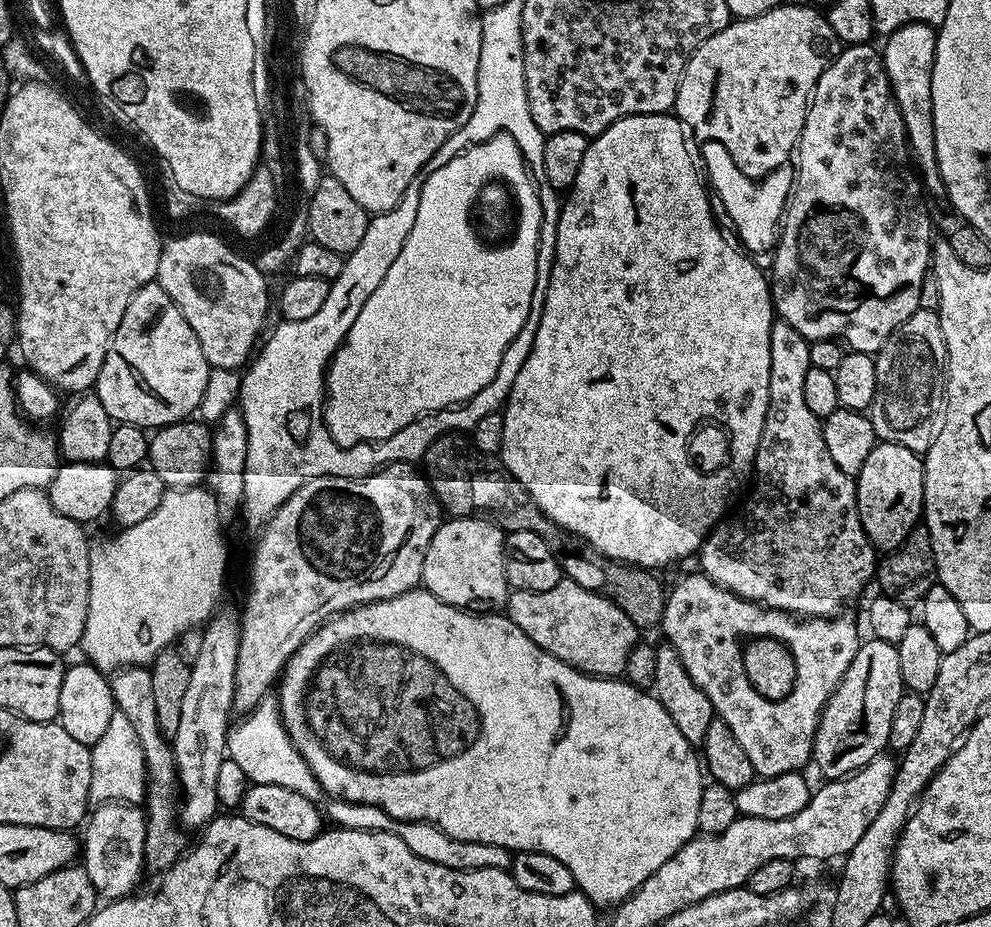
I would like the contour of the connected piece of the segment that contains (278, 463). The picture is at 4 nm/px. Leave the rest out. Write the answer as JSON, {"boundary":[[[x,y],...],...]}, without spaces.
{"boundary":[[[414,194],[412,202],[399,200],[390,210],[375,213],[368,221],[366,234],[362,234],[362,242],[358,242],[353,252],[347,253],[342,274],[329,283],[326,302],[322,302],[318,314],[314,314],[314,318],[302,318],[302,322],[280,322],[268,341],[267,338],[263,341],[265,344],[264,349],[263,344],[259,349],[260,357],[258,352],[247,365],[240,381],[238,399],[238,409],[245,418],[246,434],[249,435],[242,520],[244,518],[253,530],[267,522],[278,506],[282,506],[282,502],[286,502],[286,498],[290,498],[290,494],[294,494],[294,490],[308,480],[319,476],[368,476],[385,464],[423,461],[426,450],[438,437],[456,434],[459,428],[471,430],[478,418],[486,418],[486,414],[507,404],[508,391],[514,378],[518,378],[518,370],[522,370],[522,362],[530,354],[542,314],[552,269],[551,253],[556,248],[556,232],[552,224],[548,224],[548,228],[540,228],[538,234],[540,276],[536,276],[536,300],[532,300],[532,316],[528,316],[528,324],[524,324],[520,340],[510,342],[502,358],[502,366],[498,366],[498,374],[494,374],[491,382],[482,386],[478,394],[463,404],[444,408],[441,412],[431,412],[428,416],[419,416],[410,422],[410,426],[402,426],[398,434],[390,434],[390,438],[378,440],[375,444],[355,444],[352,448],[343,448],[334,442],[330,430],[324,425],[328,365],[348,337],[350,326],[354,326],[354,318],[362,314],[366,298],[370,298],[370,294],[382,286],[386,270],[394,266],[394,258],[398,258],[414,226],[414,218],[418,218],[419,201],[420,194]]]}

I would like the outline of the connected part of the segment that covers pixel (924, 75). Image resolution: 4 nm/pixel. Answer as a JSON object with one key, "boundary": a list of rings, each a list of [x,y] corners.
{"boundary":[[[903,24],[898,30],[887,33],[888,40],[882,47],[884,69],[892,87],[902,122],[908,135],[908,151],[923,187],[938,198],[944,196],[944,183],[938,170],[938,158],[934,146],[934,102],[932,101],[932,71],[936,57],[937,29],[931,24]]]}

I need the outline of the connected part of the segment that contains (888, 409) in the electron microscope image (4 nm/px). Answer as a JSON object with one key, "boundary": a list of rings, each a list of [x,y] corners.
{"boundary":[[[920,307],[890,334],[874,359],[878,386],[874,390],[870,419],[877,441],[906,446],[906,450],[917,454],[927,452],[944,421],[948,351],[939,315],[931,308]]]}

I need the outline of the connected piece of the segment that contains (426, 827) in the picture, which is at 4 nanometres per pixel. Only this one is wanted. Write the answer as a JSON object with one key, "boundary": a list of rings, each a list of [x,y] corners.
{"boundary":[[[333,799],[332,805],[326,808],[326,816],[333,825],[342,828],[353,828],[359,832],[394,832],[418,858],[426,858],[426,862],[434,862],[438,866],[457,868],[465,872],[475,868],[503,868],[511,869],[513,853],[502,846],[493,844],[479,844],[478,842],[462,842],[450,838],[442,829],[435,828],[432,824],[423,822],[409,822],[407,820],[395,820],[390,814],[386,814],[381,808],[373,804],[349,804],[347,800]]]}

